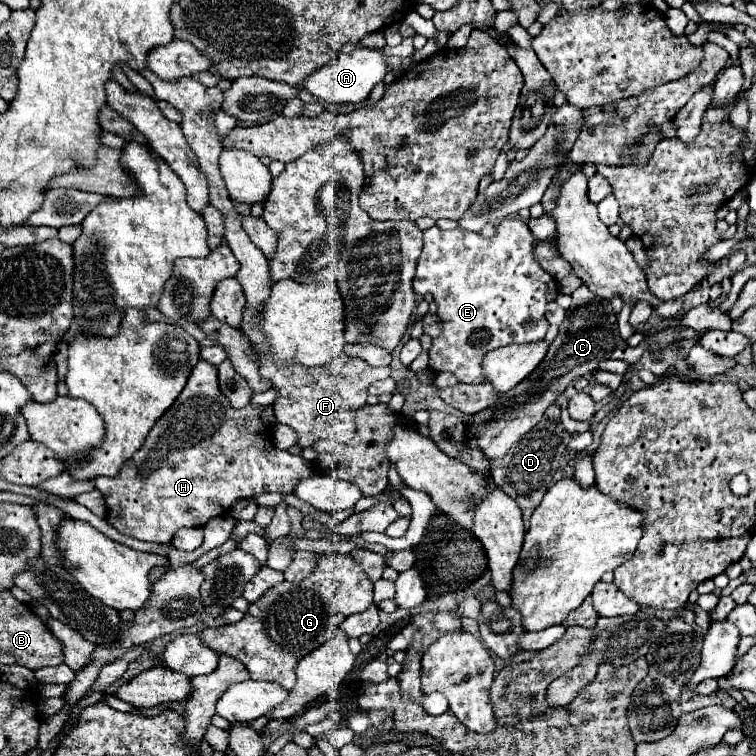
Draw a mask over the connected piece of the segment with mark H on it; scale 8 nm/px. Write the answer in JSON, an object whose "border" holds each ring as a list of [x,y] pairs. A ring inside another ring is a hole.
{"border":[[[200,359],[172,409],[158,419],[142,449],[136,451],[136,455],[122,467],[120,475],[94,479],[94,487],[102,493],[108,507],[106,521],[132,539],[170,543],[178,529],[204,527],[212,517],[226,515],[238,499],[270,491],[292,493],[300,479],[316,475],[316,467],[304,457],[280,451],[272,445],[272,431],[260,417],[262,409],[264,407],[251,404],[243,409],[234,409],[218,389],[216,365]]]}

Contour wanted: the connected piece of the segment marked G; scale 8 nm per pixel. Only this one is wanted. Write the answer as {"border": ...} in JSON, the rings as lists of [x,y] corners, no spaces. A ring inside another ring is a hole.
{"border":[[[322,553],[316,571],[300,583],[280,583],[268,589],[260,601],[250,605],[240,623],[204,629],[198,637],[214,647],[216,653],[228,653],[240,659],[252,679],[280,683],[286,691],[296,685],[296,663],[328,641],[336,627],[352,613],[362,613],[372,605],[372,581],[360,565],[348,555]],[[274,605],[274,613],[272,613]],[[274,623],[274,637],[272,637]]]}

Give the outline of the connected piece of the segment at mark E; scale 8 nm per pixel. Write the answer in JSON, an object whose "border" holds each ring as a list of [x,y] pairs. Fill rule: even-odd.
{"border":[[[506,219],[498,233],[490,239],[468,233],[468,231],[442,231],[432,227],[424,231],[424,249],[418,259],[414,291],[432,293],[438,305],[438,317],[442,319],[442,333],[432,341],[430,347],[430,369],[434,373],[454,373],[460,383],[484,383],[482,359],[488,351],[510,345],[510,343],[532,343],[540,341],[546,335],[546,305],[556,299],[558,283],[548,275],[540,263],[534,259],[534,247],[538,239],[532,235],[530,227],[520,219]]]}

